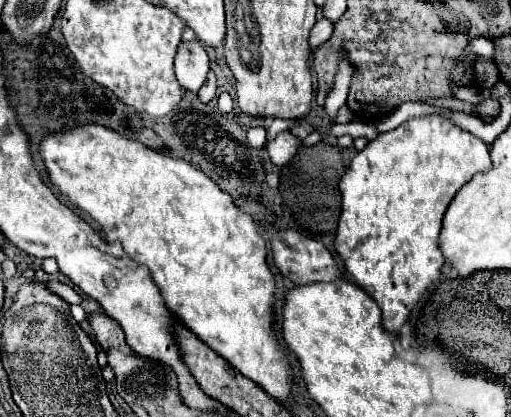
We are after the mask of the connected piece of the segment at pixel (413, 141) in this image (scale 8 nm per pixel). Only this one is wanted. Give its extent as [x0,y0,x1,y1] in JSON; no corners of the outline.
[334,114,492,336]

